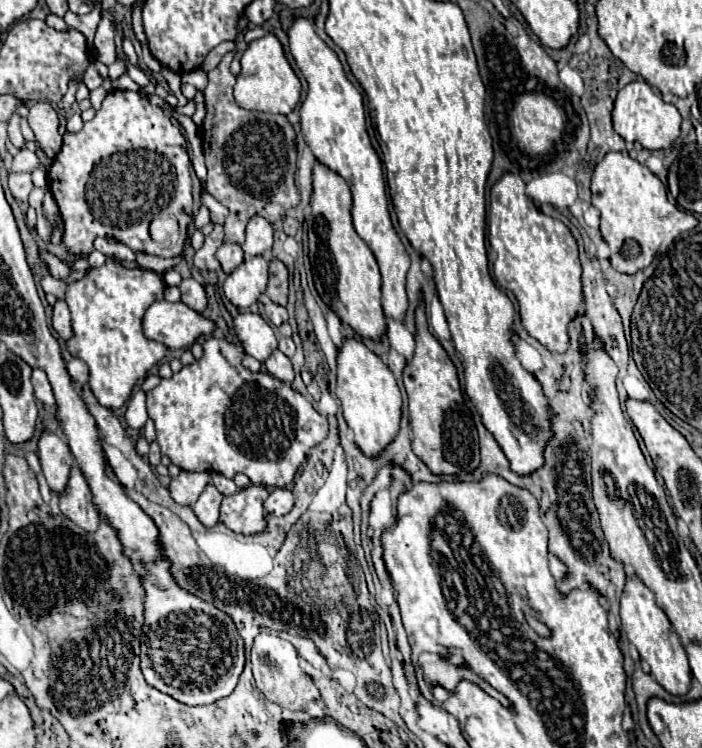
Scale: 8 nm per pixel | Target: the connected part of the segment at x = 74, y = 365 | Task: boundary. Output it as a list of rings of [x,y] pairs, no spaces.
[[[71,359],[71,361],[67,363],[67,371],[69,371],[71,379],[77,381],[81,387],[87,385],[87,381],[89,381],[89,367],[87,367],[85,361],[81,361],[81,359]]]

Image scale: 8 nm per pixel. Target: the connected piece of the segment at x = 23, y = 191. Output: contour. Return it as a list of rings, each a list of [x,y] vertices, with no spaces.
[[[11,173],[9,175],[9,189],[17,201],[27,201],[27,195],[33,189],[31,173]]]

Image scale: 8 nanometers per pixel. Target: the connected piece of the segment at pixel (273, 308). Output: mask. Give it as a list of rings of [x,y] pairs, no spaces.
[[[265,301],[265,315],[271,319],[271,323],[275,325],[275,327],[279,327],[281,323],[285,323],[287,321],[287,311],[285,311],[285,307],[281,307],[281,305],[277,305],[277,303],[273,303],[273,301]]]

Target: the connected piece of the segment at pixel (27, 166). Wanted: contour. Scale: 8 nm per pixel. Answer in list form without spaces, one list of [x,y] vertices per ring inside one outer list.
[[[19,149],[19,153],[13,159],[13,171],[33,171],[37,165],[39,157],[27,149]]]

